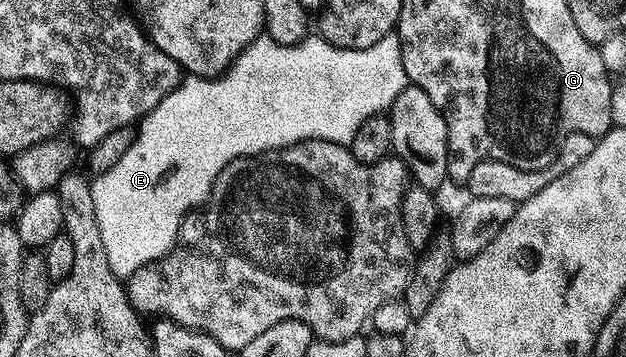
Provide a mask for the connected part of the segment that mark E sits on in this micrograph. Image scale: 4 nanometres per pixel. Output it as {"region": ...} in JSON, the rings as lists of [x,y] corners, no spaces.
{"region":[[[395,31],[386,33],[378,42],[374,42],[374,46],[362,50],[339,48],[319,34],[309,34],[305,36],[301,44],[294,46],[282,46],[278,42],[274,42],[274,38],[261,34],[256,37],[254,42],[250,42],[250,46],[246,46],[246,50],[242,50],[242,54],[236,56],[236,60],[227,71],[220,73],[219,76],[209,78],[185,75],[180,83],[166,94],[166,98],[162,98],[158,102],[158,106],[154,106],[154,110],[147,112],[144,119],[139,121],[136,137],[130,150],[126,150],[126,154],[122,154],[122,158],[118,158],[118,162],[114,162],[114,166],[110,166],[110,170],[106,170],[106,174],[92,180],[94,210],[98,214],[98,230],[102,233],[102,243],[106,245],[106,262],[110,262],[110,270],[114,270],[116,276],[129,278],[135,275],[140,268],[146,268],[153,262],[164,259],[177,243],[180,235],[180,223],[183,222],[184,217],[189,212],[207,205],[218,174],[222,174],[222,170],[232,160],[240,160],[244,156],[263,156],[265,152],[288,148],[291,144],[302,143],[303,140],[329,140],[335,144],[351,145],[354,134],[358,134],[358,126],[362,126],[362,122],[366,118],[387,113],[392,107],[394,98],[398,98],[400,91],[408,85],[408,75],[402,66],[400,38]]]}

